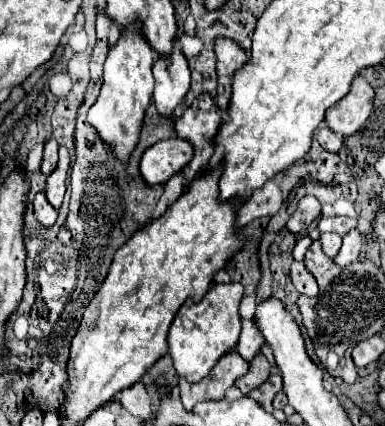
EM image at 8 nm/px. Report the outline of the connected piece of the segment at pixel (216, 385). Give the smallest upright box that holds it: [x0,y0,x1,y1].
[179,350,249,410]

